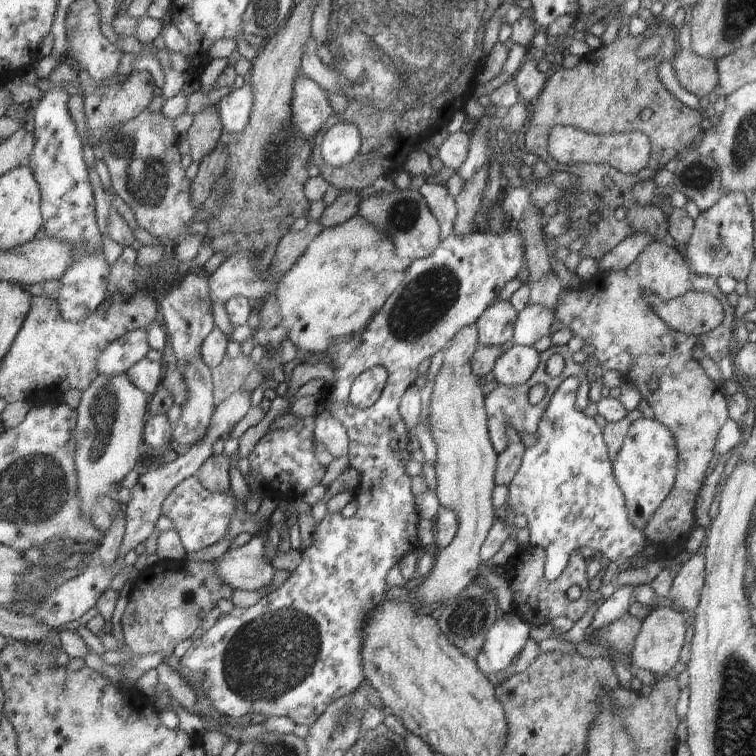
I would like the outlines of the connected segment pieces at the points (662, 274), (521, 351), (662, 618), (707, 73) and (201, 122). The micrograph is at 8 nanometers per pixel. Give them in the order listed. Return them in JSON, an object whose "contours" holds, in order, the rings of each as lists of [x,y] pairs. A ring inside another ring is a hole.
{"contours":[[[[662,241],[646,246],[626,270],[610,274],[598,270],[592,278],[585,280],[584,288],[562,288],[560,292],[551,333],[570,328],[573,337],[579,337],[584,340],[584,345],[592,346],[599,367],[604,371],[613,369],[620,372],[623,380],[634,384],[642,399],[648,402],[654,418],[666,426],[676,440],[678,464],[674,486],[642,530],[652,543],[678,546],[690,530],[697,527],[693,516],[696,496],[704,484],[720,427],[728,422],[730,416],[724,390],[708,378],[692,356],[692,350],[702,346],[706,356],[716,362],[729,357],[730,340],[734,336],[734,312],[735,307],[719,290],[716,279],[694,272],[676,248]],[[692,291],[713,294],[723,308],[722,324],[703,335],[676,332],[644,300],[644,292],[670,300]],[[650,378],[658,380],[658,388],[654,392],[647,385]]],[[[513,345],[496,359],[489,377],[495,378],[499,385],[521,385],[528,382],[528,379],[536,372],[538,365],[540,365],[540,353],[536,351],[535,347]]],[[[656,606],[651,613],[641,620],[640,634],[634,641],[634,648],[629,657],[629,662],[634,668],[646,668],[657,678],[667,675],[674,675],[673,668],[678,662],[680,650],[686,642],[686,614],[676,607]]],[[[678,47],[678,54],[676,53],[670,62],[677,80],[691,94],[702,97],[708,96],[713,90],[718,90],[718,71],[714,59],[702,58],[702,56],[694,54],[691,48],[683,49]]],[[[216,104],[193,115],[192,126],[190,126],[190,130],[186,135],[188,144],[190,144],[190,156],[192,156],[193,162],[200,162],[206,156],[206,152],[216,148],[222,129],[223,126],[220,124]]]]}

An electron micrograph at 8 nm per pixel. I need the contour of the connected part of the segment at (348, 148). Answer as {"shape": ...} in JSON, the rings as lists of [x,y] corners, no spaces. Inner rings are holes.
{"shape":[[[346,121],[334,124],[323,138],[321,154],[324,162],[330,166],[348,164],[360,150],[360,132],[354,124]]]}

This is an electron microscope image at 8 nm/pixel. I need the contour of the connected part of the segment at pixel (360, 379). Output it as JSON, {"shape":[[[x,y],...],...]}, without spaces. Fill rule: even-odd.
{"shape":[[[380,366],[368,368],[360,376],[354,378],[348,399],[356,408],[368,408],[380,398],[386,381],[385,368]]]}

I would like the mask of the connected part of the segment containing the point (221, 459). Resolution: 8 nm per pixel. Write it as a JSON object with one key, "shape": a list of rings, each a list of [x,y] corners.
{"shape":[[[211,455],[198,470],[196,477],[200,484],[211,493],[230,492],[231,485],[228,478],[230,458],[221,455]]]}

